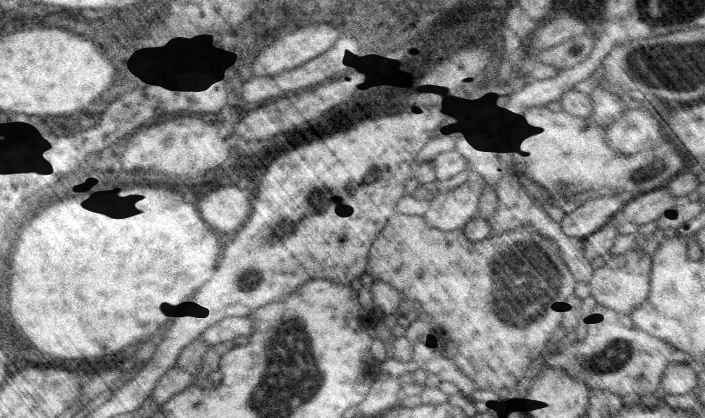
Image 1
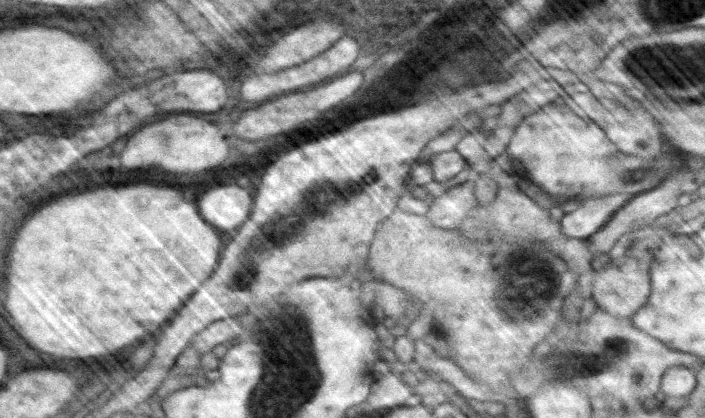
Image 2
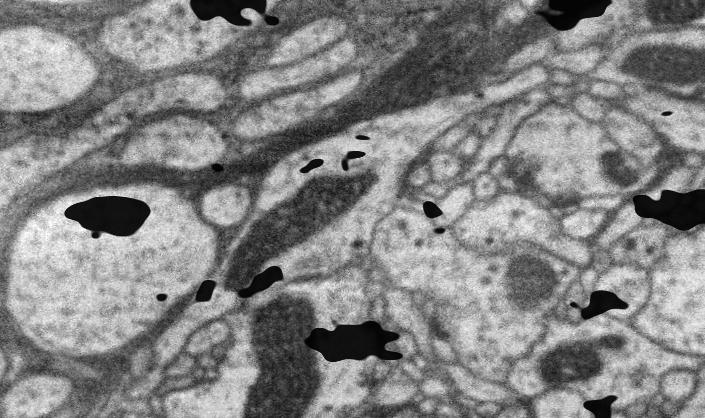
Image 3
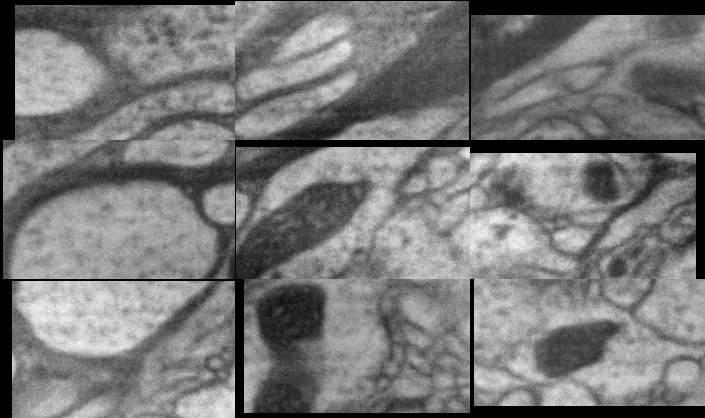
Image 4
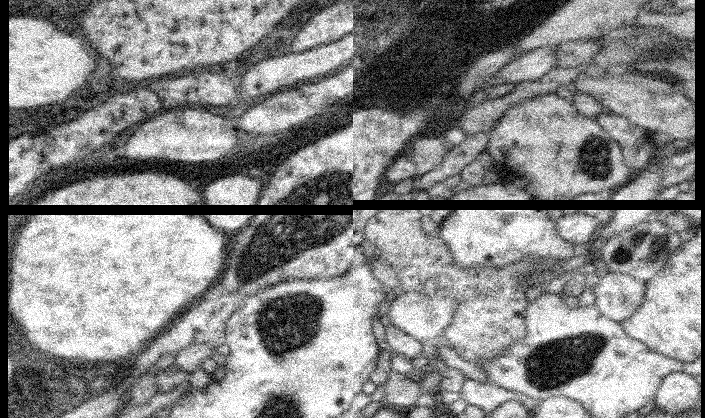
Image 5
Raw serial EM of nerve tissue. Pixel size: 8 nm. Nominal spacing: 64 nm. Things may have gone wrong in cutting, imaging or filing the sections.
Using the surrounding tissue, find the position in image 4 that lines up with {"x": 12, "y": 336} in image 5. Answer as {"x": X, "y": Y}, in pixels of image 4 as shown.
{"x": 17, "y": 332}

